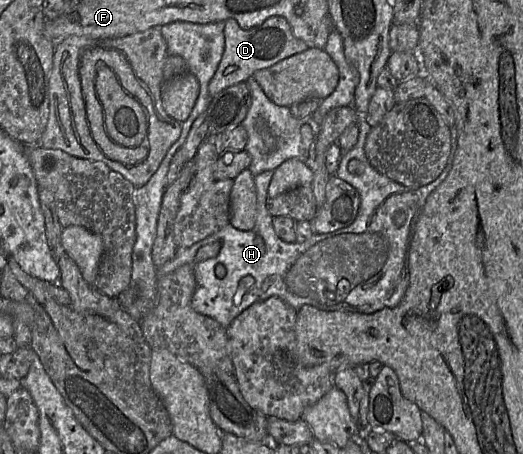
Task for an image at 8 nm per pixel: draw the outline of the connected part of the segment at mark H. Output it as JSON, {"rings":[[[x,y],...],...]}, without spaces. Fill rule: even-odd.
{"rings":[[[176,21],[160,27],[169,54],[178,55],[186,61],[188,72],[194,74],[200,84],[200,93],[189,117],[182,122],[179,138],[168,149],[156,172],[146,184],[134,189],[136,241],[132,255],[141,256],[145,266],[145,273],[140,273],[135,287],[140,293],[148,294],[154,305],[157,280],[184,264],[193,264],[196,288],[191,306],[196,312],[214,319],[225,328],[250,305],[272,296],[281,298],[297,311],[303,305],[312,305],[326,311],[360,313],[374,313],[385,307],[396,307],[409,284],[407,258],[413,228],[429,194],[447,177],[452,161],[449,161],[449,155],[440,175],[421,187],[405,186],[388,178],[371,166],[365,154],[365,141],[371,126],[364,119],[364,115],[359,115],[358,139],[351,149],[343,152],[335,173],[360,194],[357,217],[351,225],[334,232],[313,233],[302,243],[283,241],[275,233],[273,217],[266,207],[268,187],[274,173],[273,170],[266,170],[254,177],[257,217],[251,230],[242,231],[228,223],[189,247],[178,247],[172,259],[159,268],[155,267],[152,246],[166,188],[166,175],[171,159],[186,140],[194,120],[207,110],[212,100],[208,85],[224,52],[224,25],[224,21],[207,24]],[[352,159],[362,163],[361,173],[352,174],[348,171],[348,164]],[[215,241],[221,241],[219,253],[215,257],[196,262],[198,250]],[[217,264],[223,264],[226,269],[223,278],[218,278],[215,274]]]}

